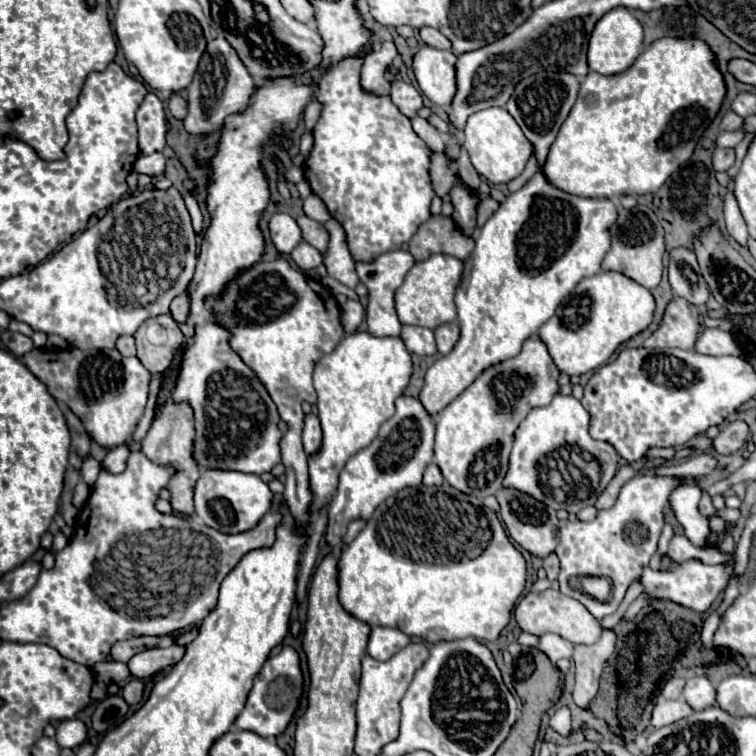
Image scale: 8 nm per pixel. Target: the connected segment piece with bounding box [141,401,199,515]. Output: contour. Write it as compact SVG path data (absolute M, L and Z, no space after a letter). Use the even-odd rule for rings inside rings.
M167 401L165 407L161 409L161 413L157 415L157 419L151 423L151 429L147 433L147 437L141 443L141 451L147 455L147 459L151 459L157 465L163 467L173 467L175 473L167 483L167 491L171 493L171 507L173 511L181 513L181 515L193 515L195 507L193 507L193 487L199 479L199 467L193 461L191 449L193 449L193 437L195 437L195 429L193 429L193 411L181 403L173 403Z

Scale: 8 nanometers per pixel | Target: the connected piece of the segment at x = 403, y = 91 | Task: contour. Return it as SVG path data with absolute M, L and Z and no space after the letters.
M395 81L393 83L393 103L399 107L401 113L405 113L407 117L417 117L419 109L423 107L423 97L421 93L405 81Z

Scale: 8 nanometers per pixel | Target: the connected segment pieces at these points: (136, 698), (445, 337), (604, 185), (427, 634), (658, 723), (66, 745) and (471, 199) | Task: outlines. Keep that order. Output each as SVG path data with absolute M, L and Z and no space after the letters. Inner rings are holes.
M131 679L123 691L121 691L123 699L129 703L129 705L137 705L141 699L143 699L143 683L139 679Z
M447 323L447 325L441 325L435 329L435 339L437 339L437 349L441 355L447 355L457 339L459 339L459 325L457 323Z
M661 37L623 73L601 75L589 71L581 81L577 103L549 149L543 173L555 187L579 197L613 199L621 195L655 193L665 179L693 155L701 135L719 113L725 93L727 85L717 67L717 57L703 39Z
M443 483L441 487L409 487L399 491L397 495L389 497L385 503L381 503L381 507L377 507L377 511L373 513L373 517L369 519L367 527L355 537L355 541L343 549L341 559L339 559L339 601L345 607L345 611L349 611L351 615L355 615L357 619L369 623L371 627L381 625L381 627L395 627L399 631L403 631L409 637L421 637L427 643L437 643L437 641L451 641L451 639L465 639L465 637L477 637L483 641L495 641L501 631L509 625L511 621L511 613L513 607L517 603L517 599L521 597L523 589L527 583L527 561L521 555L521 551L517 551L501 521L497 519L497 513L489 507L485 507L479 499L465 495L461 491L457 491L455 487L449 487L449 483Z
M657 701L653 707L653 715L651 715L651 725L655 729L675 723L683 717L689 717L693 713L693 709L685 703L685 701Z
M65 719L57 727L55 741L63 749L75 749L87 741L87 727L79 719Z
M455 185L451 189L451 197L453 197L453 205L455 205L455 219L459 221L459 225L463 227L465 233L473 233L473 227L475 227L475 207L477 207L477 197L473 195L471 189L465 189L465 187L459 187Z

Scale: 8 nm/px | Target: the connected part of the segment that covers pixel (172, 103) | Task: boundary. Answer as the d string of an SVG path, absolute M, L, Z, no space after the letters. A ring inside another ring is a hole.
M173 93L171 99L169 99L169 111L171 111L173 117L185 119L185 115L187 115L187 101L183 97L179 97L179 95Z

